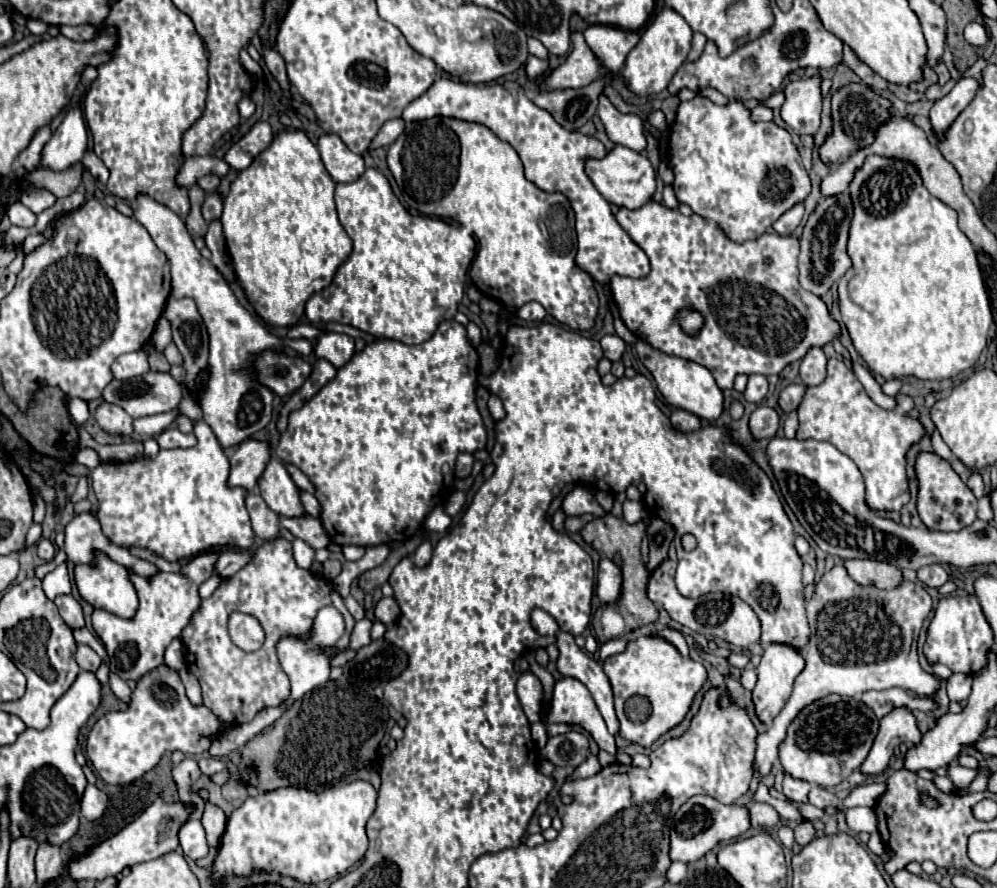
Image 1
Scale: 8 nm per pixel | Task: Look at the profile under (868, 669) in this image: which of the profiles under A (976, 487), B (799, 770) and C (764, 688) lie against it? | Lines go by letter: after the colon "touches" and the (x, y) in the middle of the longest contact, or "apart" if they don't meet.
A: apart
B: touches (805, 707)
C: touches (792, 686)

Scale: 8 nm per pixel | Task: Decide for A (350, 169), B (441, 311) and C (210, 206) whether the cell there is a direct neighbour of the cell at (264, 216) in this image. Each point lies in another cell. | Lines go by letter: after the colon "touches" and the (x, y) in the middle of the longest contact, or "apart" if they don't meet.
A: touches (324, 165)
B: touches (342, 261)
C: touches (222, 208)

